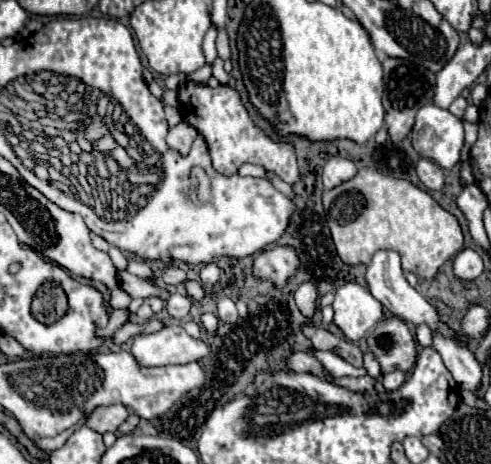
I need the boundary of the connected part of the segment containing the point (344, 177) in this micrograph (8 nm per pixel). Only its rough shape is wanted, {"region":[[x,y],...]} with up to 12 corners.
{"region":[[344,157],[324,165],[324,189],[352,179],[356,165]]}

